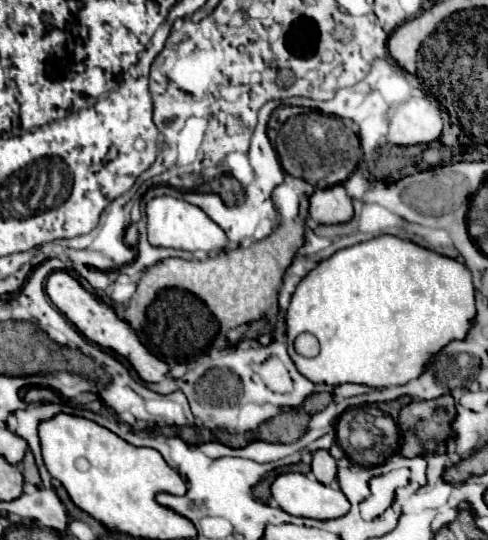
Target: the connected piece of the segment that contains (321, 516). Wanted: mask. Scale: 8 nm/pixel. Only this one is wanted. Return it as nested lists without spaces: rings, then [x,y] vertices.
[[[288,472],[274,480],[272,484],[272,498],[278,502],[278,506],[288,512],[290,516],[300,518],[314,518],[314,520],[334,520],[344,516],[350,510],[350,502],[338,488],[330,488],[320,484],[316,478],[310,478],[306,474]]]

